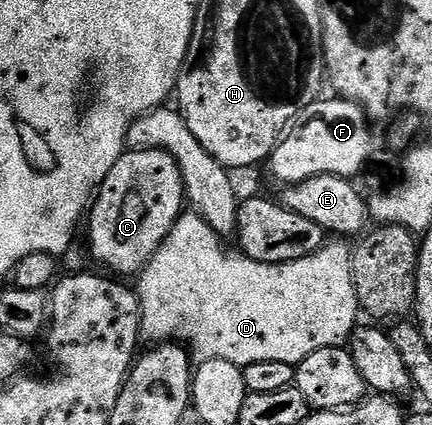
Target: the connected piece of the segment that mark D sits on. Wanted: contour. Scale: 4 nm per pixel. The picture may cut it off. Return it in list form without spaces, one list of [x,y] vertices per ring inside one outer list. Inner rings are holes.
[[[184,212],[175,221],[175,226],[169,232],[169,236],[161,244],[161,248],[151,257],[151,261],[139,271],[137,275],[137,293],[139,295],[139,309],[141,311],[141,334],[144,339],[148,338],[148,343],[162,344],[164,342],[174,342],[176,344],[186,344],[189,353],[196,363],[208,362],[209,360],[229,360],[229,364],[237,364],[245,367],[249,364],[257,364],[261,360],[278,360],[280,364],[289,364],[296,367],[305,360],[305,356],[313,356],[321,348],[333,348],[334,346],[346,347],[352,332],[361,318],[357,292],[353,284],[353,272],[351,271],[352,247],[342,246],[342,241],[328,241],[317,252],[305,256],[301,260],[292,262],[282,262],[281,264],[269,265],[268,262],[254,262],[242,252],[227,254],[223,247],[224,239],[201,215],[194,212]]]

